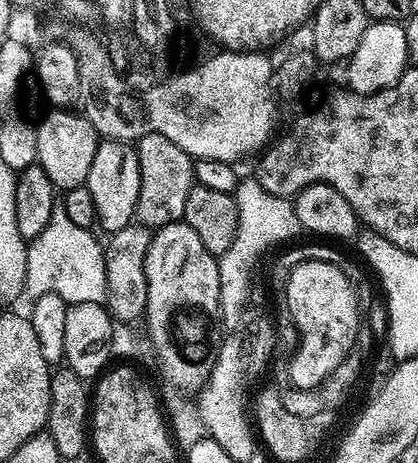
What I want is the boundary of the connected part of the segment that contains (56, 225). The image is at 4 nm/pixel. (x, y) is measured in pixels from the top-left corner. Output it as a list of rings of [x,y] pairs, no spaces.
[[[64,206],[53,209],[51,218],[37,230],[37,237],[27,244],[27,278],[21,291],[21,300],[32,306],[43,294],[59,294],[68,305],[79,302],[104,301],[106,266],[104,247],[90,229],[75,226],[67,218]]]

